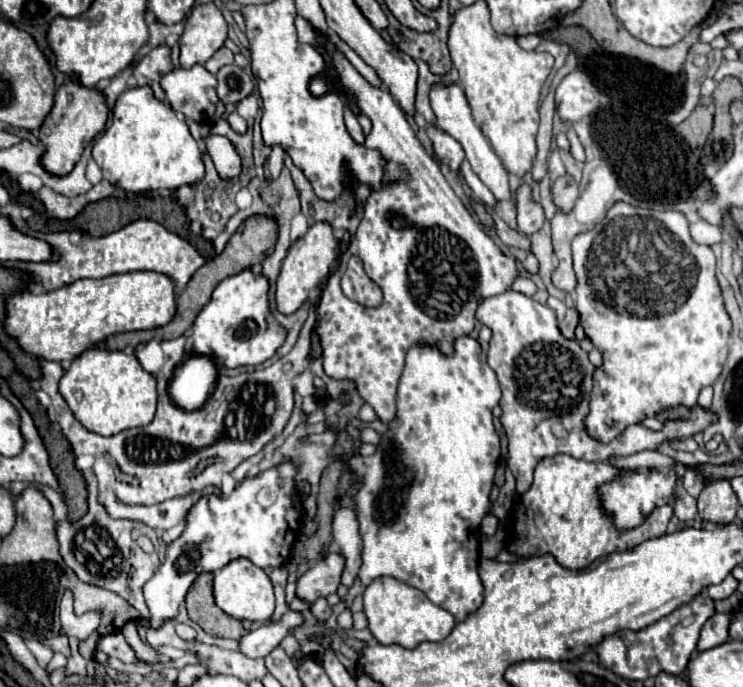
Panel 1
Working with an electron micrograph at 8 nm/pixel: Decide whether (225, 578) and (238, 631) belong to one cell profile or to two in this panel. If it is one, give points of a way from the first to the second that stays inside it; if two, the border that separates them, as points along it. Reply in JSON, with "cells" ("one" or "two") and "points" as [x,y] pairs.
{"cells":"two","points":[[214,573],[213,590],[217,606],[223,612],[229,614],[229,616],[233,616],[233,618],[245,623]]}

